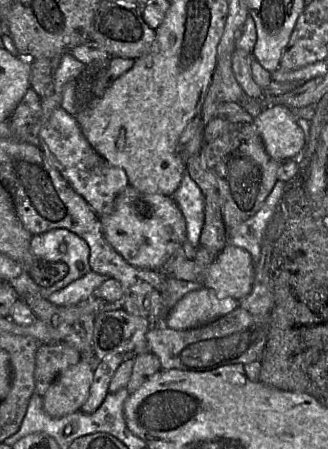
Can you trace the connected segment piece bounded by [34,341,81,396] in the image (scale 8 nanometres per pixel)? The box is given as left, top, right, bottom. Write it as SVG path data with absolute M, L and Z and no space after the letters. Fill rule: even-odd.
M66 342L41 344L36 353L35 393L43 396L57 377L80 359L80 353Z

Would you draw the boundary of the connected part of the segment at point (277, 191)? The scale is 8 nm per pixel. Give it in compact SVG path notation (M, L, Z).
M278 180L256 214L227 231L227 245L246 250L252 256L254 263L260 257L265 231L276 212L285 185L285 181Z

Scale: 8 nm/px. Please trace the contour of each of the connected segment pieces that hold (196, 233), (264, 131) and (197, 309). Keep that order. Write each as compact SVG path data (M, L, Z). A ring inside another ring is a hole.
M187 170L172 197L185 217L187 239L197 250L200 247L200 237L205 223L205 200L201 189Z
M282 105L267 106L253 118L266 152L283 163L291 159L304 145L304 133L292 108Z
M205 287L184 295L169 311L166 326L174 330L196 328L213 322L239 306L231 297L219 297L215 291Z

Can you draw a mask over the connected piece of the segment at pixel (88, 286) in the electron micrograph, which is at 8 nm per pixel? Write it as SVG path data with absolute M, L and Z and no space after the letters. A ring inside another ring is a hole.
M89 271L66 287L52 293L47 299L57 306L73 306L94 295L94 291L109 277Z

